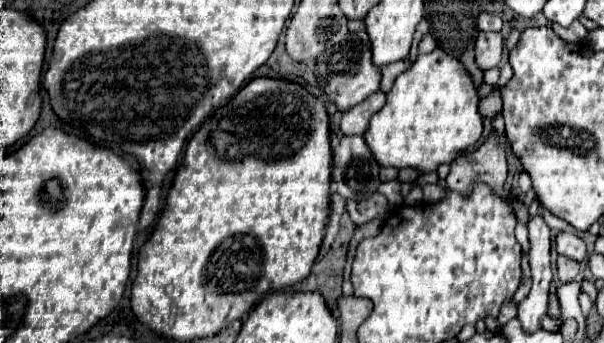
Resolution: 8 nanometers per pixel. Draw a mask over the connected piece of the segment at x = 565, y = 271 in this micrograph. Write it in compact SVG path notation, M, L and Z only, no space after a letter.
M559 257L557 259L557 269L559 269L559 281L561 283L569 283L569 281L573 281L579 275L581 265L577 261L573 261L573 259Z

